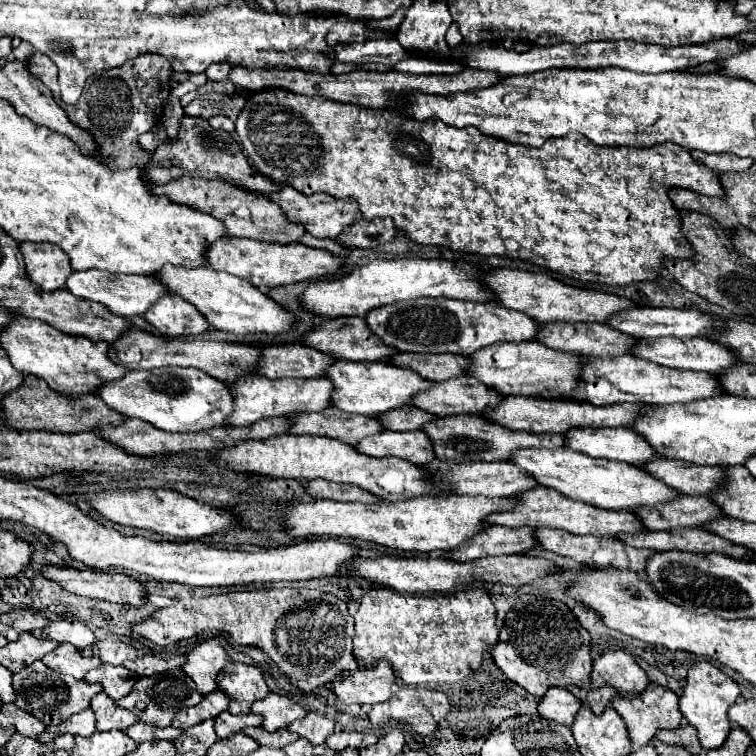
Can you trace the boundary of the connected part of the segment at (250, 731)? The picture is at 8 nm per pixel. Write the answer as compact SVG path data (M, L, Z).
M245 728L243 730L247 736L255 738L259 744L263 746L273 746L273 748L285 748L287 744L295 742L299 738L299 734L293 734L289 730L275 730L275 732L265 732L259 728Z

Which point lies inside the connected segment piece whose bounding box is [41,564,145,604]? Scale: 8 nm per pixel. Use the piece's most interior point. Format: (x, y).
(115, 587)

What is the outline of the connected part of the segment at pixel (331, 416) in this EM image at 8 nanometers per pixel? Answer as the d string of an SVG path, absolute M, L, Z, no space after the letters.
M327 408L323 412L309 412L309 414L295 414L293 420L293 434L311 434L311 436L325 436L337 438L345 444L355 446L359 440L383 432L383 424L379 418L349 414L337 408Z

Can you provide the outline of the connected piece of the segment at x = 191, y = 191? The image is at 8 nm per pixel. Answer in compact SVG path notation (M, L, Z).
M179 178L163 186L149 186L153 194L165 194L171 202L185 204L189 208L197 208L205 214L215 216L221 220L229 232L229 236L239 238L253 238L261 242L279 242L279 244L291 244L299 242L301 236L307 232L303 226L289 222L285 218L285 212L265 194L251 194L247 190L241 190L235 184L223 182L223 180L203 180L203 178Z

